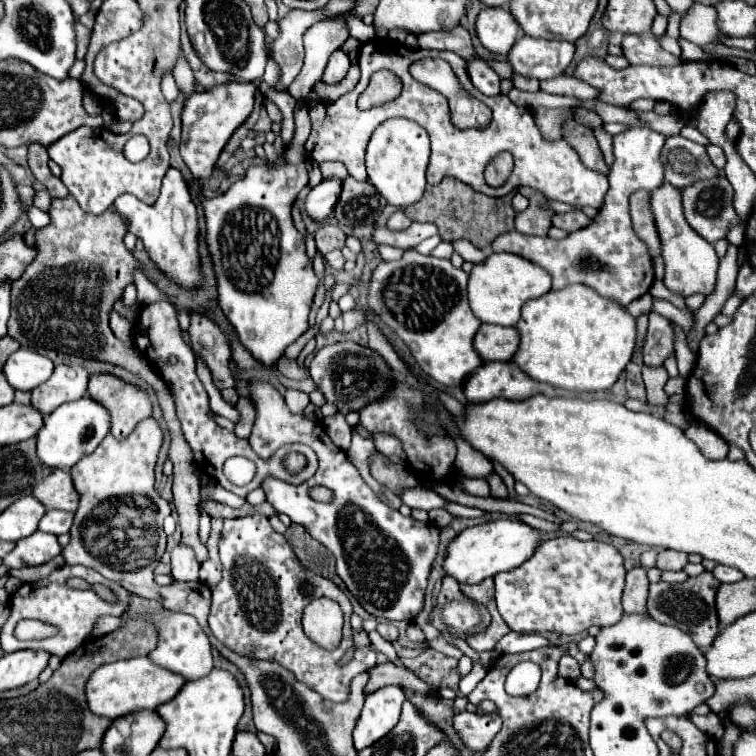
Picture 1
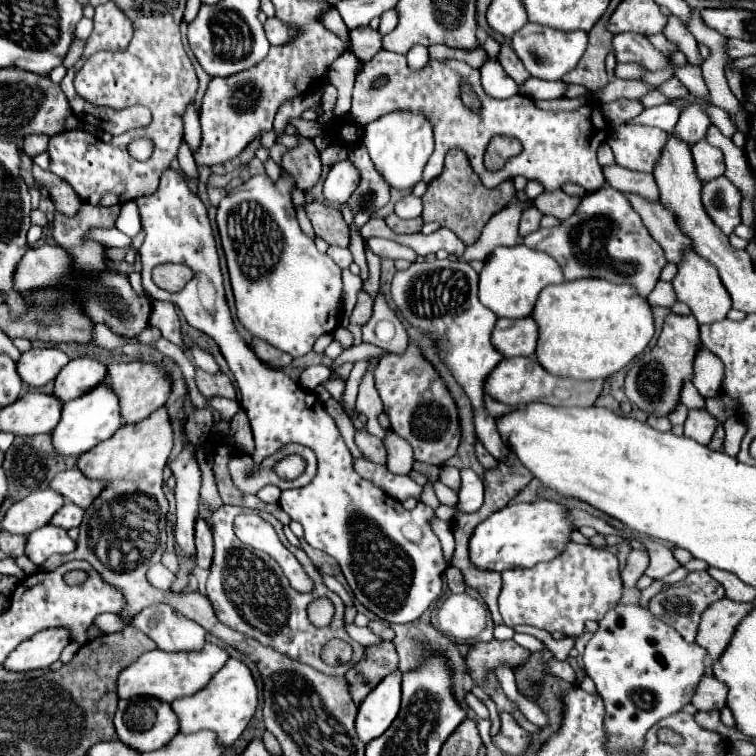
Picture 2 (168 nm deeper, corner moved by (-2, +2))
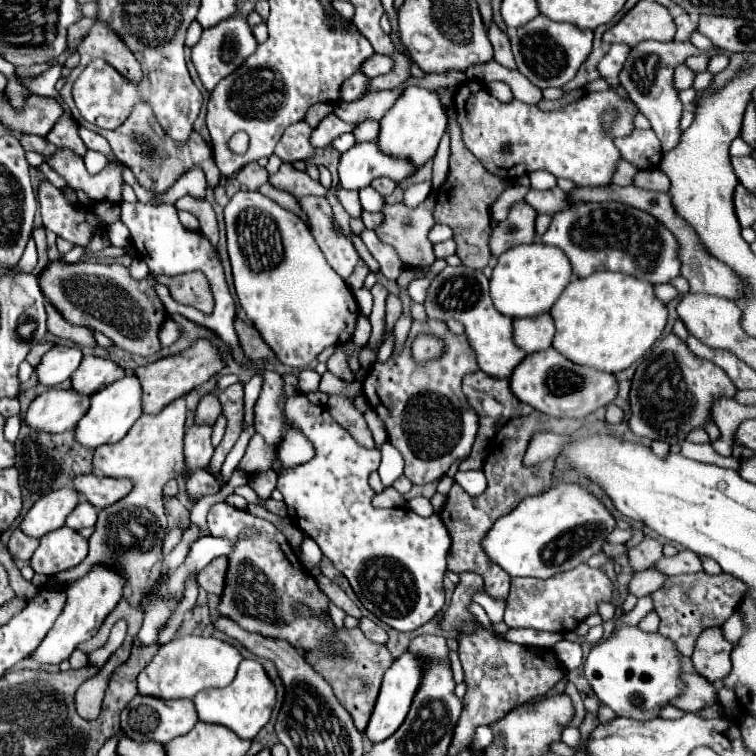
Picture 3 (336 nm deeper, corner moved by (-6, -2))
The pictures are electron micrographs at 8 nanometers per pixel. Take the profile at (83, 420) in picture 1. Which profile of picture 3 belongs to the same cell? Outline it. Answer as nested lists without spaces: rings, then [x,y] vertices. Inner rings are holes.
[[[126,375],[124,379],[114,381],[112,385],[104,387],[102,391],[98,391],[90,397],[90,407],[84,413],[84,417],[78,421],[76,431],[74,431],[74,439],[80,445],[86,445],[90,449],[96,449],[96,447],[108,445],[108,443],[118,443],[140,415],[142,415],[140,383],[134,375]]]

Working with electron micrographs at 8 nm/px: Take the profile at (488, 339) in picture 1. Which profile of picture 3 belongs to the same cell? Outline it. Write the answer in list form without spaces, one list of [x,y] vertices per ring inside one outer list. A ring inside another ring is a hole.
[[[550,313],[514,319],[514,343],[528,355],[548,349],[552,345],[552,337],[554,337],[554,321]]]

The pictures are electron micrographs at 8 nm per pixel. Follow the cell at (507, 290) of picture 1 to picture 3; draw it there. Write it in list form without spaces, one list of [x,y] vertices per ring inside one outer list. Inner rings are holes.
[[[540,241],[530,245],[516,245],[498,257],[498,263],[490,277],[490,297],[502,315],[508,315],[512,319],[534,317],[550,311],[570,279],[570,261],[558,247],[542,245]]]

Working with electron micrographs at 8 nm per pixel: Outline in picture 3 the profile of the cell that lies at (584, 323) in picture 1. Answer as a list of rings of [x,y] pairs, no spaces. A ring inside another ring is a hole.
[[[600,271],[590,277],[574,277],[552,305],[550,315],[556,325],[552,347],[576,365],[586,365],[604,373],[618,373],[638,361],[662,335],[666,325],[666,305],[654,295],[648,281],[622,273]]]

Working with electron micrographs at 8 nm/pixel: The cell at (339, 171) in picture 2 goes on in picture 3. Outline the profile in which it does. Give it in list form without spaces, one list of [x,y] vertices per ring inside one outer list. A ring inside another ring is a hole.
[[[376,141],[370,143],[356,143],[340,157],[338,177],[342,189],[360,191],[368,187],[378,177],[390,177],[394,181],[402,181],[414,173],[410,161],[386,157]]]

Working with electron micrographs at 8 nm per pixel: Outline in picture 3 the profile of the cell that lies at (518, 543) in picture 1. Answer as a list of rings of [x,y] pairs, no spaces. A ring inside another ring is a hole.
[[[562,483],[540,495],[526,497],[510,515],[500,517],[482,539],[482,551],[510,577],[548,579],[586,563],[590,555],[602,549],[606,535],[614,527],[614,517],[592,493],[578,485]]]

